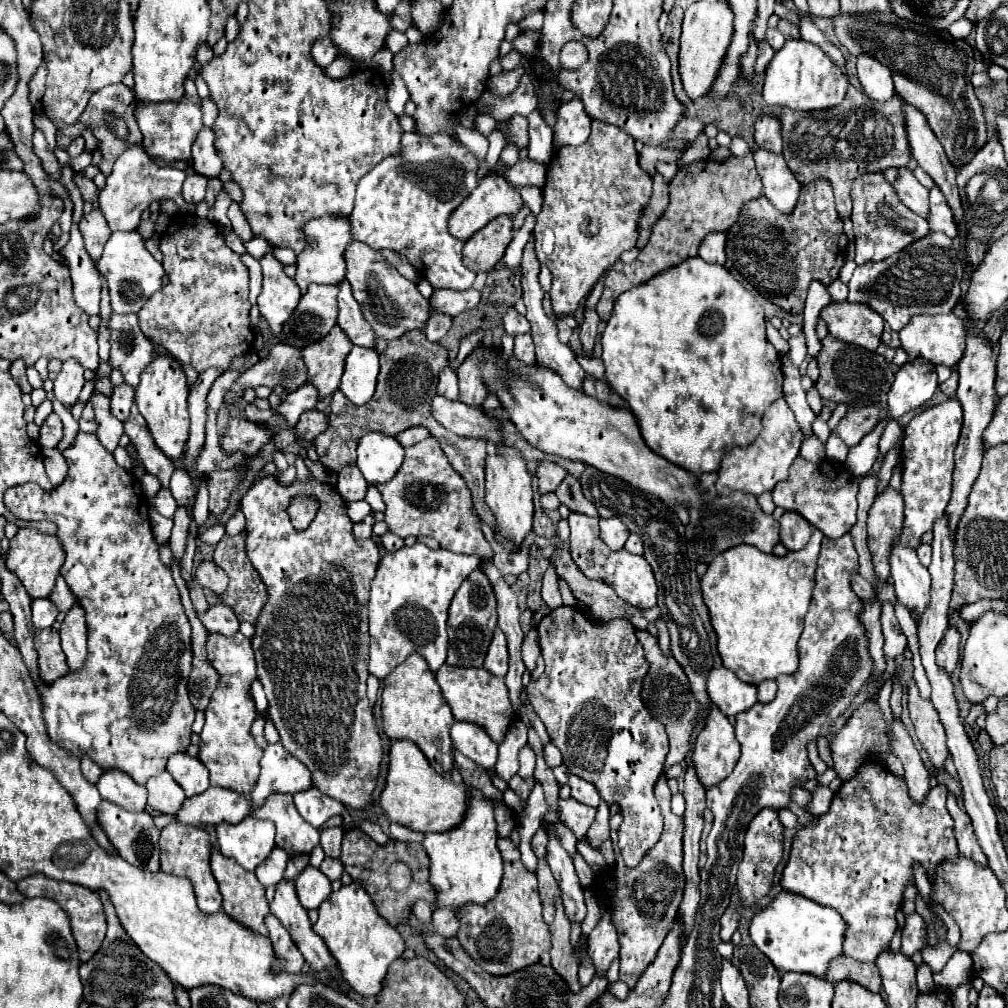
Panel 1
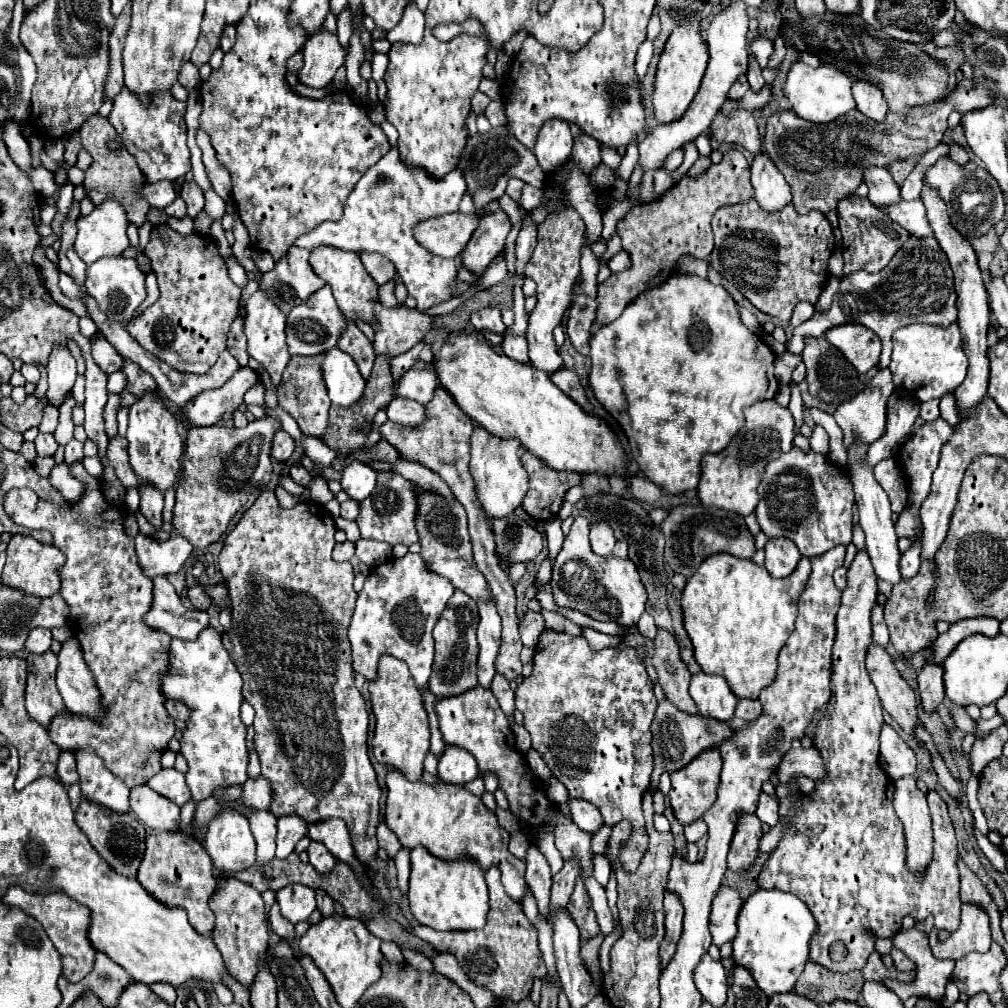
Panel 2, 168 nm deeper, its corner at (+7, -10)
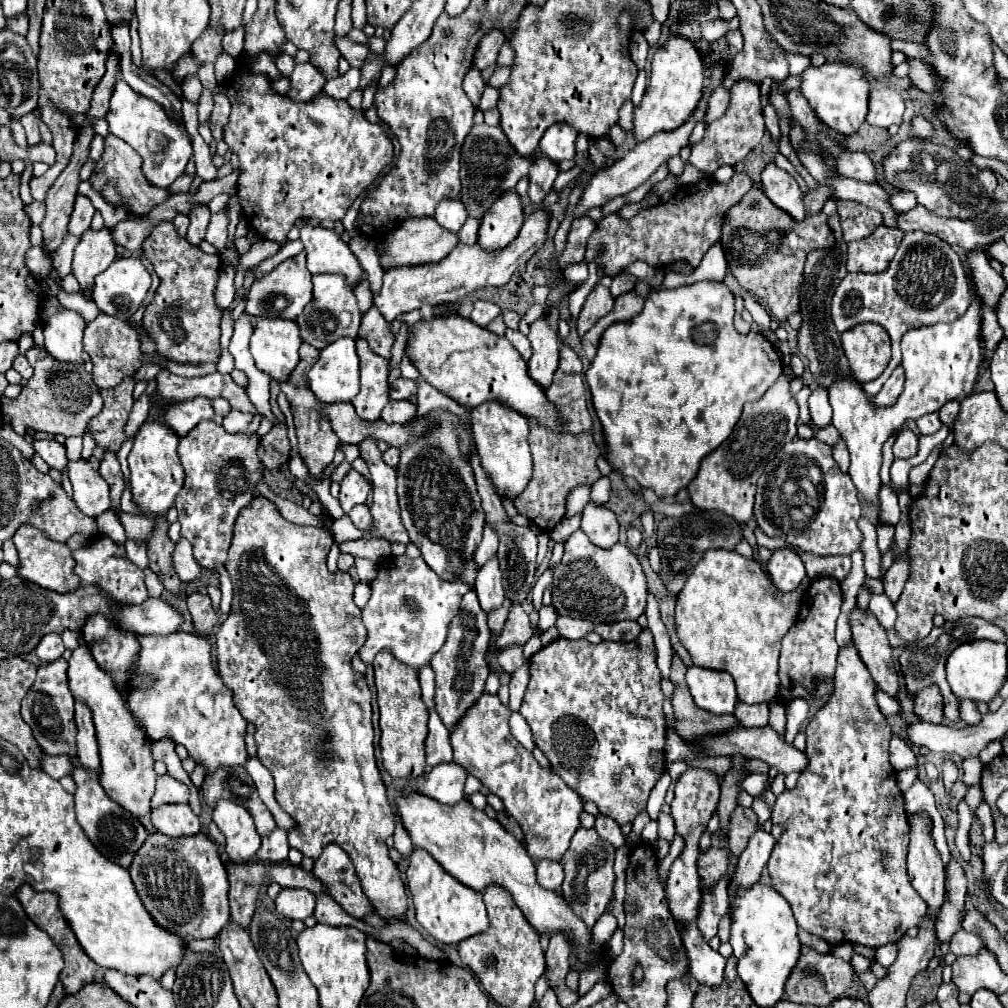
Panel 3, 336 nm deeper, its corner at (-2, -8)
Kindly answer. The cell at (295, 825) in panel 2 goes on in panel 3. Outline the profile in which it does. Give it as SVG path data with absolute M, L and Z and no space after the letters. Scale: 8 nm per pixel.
M277 828L273 830L273 834L267 834L263 838L263 844L261 844L261 850L257 852L257 858L253 860L271 860L271 862L277 862L277 860L285 860L287 854L289 854L289 840L287 840L287 830L283 828Z

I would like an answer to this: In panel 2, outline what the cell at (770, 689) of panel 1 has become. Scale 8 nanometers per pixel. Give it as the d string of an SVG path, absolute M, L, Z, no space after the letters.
M738 700L736 712L734 712L736 718L742 718L742 720L752 722L752 720L756 720L760 714L762 714L762 706L760 706L758 700Z

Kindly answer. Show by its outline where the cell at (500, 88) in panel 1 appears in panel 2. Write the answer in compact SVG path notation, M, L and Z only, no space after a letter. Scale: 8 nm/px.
M476 92L476 94L472 96L472 112L474 112L474 114L482 114L488 104L490 104L490 98L488 98L486 94Z

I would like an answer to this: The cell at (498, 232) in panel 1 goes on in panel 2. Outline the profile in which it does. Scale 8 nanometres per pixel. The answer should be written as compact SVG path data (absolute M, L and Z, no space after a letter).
M504 210L486 212L480 218L480 224L474 230L464 252L460 254L462 264L472 272L482 274L488 268L488 264L504 250L504 240L508 232L510 220Z

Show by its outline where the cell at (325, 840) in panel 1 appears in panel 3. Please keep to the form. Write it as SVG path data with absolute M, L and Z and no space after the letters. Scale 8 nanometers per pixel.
M331 842L323 848L321 856L315 860L313 874L327 884L327 894L333 896L353 918L361 920L367 914L375 914L375 908L361 888L351 858L339 844Z

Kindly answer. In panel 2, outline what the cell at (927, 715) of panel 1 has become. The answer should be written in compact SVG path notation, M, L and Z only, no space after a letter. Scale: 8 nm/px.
M876 642L868 646L866 670L878 690L882 708L902 726L906 734L912 734L914 728L920 724L916 716L916 692L900 676L890 654Z

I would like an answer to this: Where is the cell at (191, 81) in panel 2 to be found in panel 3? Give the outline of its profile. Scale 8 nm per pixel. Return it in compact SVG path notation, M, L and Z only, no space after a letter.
M197 74L187 76L187 78L185 78L185 82L181 82L181 90L183 90L183 96L185 96L187 100L197 102L197 100L199 100L199 96L201 96L201 90L203 90L199 76L197 76Z

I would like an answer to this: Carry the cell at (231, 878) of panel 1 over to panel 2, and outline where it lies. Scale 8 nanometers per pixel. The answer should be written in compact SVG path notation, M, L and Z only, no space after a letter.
M222 878L218 882L220 888L216 890L216 896L212 896L210 900L210 910L216 916L212 940L220 950L224 966L228 968L230 976L248 988L254 982L258 964L262 962L262 954L268 946L266 908L262 896L254 888L248 888L248 884L242 884L238 880L222 880Z

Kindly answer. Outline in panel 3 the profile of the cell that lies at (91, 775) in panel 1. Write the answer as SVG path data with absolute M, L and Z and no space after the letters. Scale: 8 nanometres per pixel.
M59 754L59 756L45 756L43 758L43 772L47 772L51 778L61 780L63 776L73 774L77 768L75 760L69 754Z

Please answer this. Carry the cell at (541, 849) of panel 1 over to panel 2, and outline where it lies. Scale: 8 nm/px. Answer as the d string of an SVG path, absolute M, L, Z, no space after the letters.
M536 846L528 848L526 854L526 882L536 898L538 914L542 918L548 916L548 900L550 900L550 886L552 886L552 872L548 868L546 858Z

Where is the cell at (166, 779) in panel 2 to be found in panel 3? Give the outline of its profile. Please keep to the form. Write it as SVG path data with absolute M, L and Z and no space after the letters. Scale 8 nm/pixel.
M157 776L157 790L151 798L151 806L161 804L187 804L189 802L189 786L175 780L173 776Z

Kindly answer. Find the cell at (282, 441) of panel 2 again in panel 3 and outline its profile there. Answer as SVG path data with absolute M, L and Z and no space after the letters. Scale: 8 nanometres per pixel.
M277 422L269 434L261 440L261 462L267 470L277 468L285 462L289 462L289 438L287 438L287 426L283 422Z

